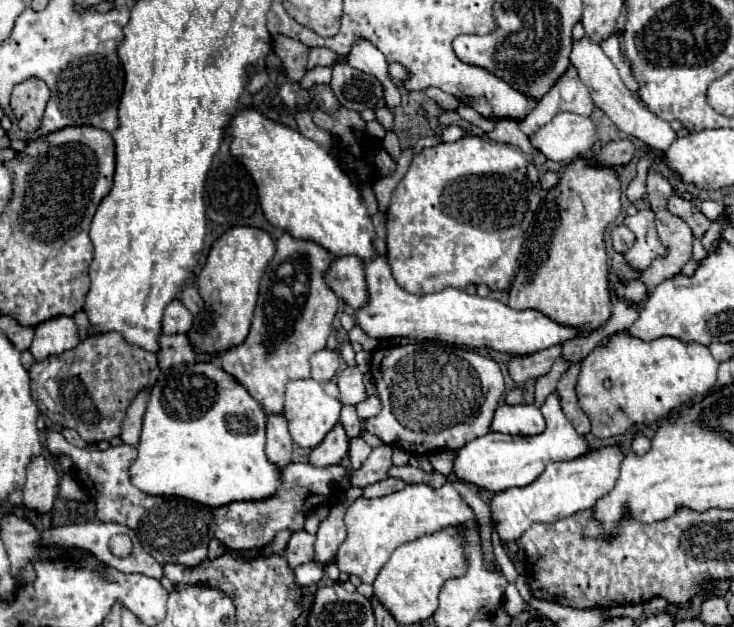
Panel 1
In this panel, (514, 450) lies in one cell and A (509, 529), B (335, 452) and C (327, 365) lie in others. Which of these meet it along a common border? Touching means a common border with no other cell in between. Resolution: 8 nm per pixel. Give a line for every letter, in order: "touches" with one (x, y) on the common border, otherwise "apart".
A: touches (542, 471)
B: apart
C: apart

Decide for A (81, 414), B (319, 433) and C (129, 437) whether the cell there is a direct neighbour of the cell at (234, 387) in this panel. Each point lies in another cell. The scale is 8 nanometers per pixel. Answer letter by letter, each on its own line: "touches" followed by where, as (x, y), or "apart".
A: touches (156, 380)
B: apart
C: touches (143, 417)

